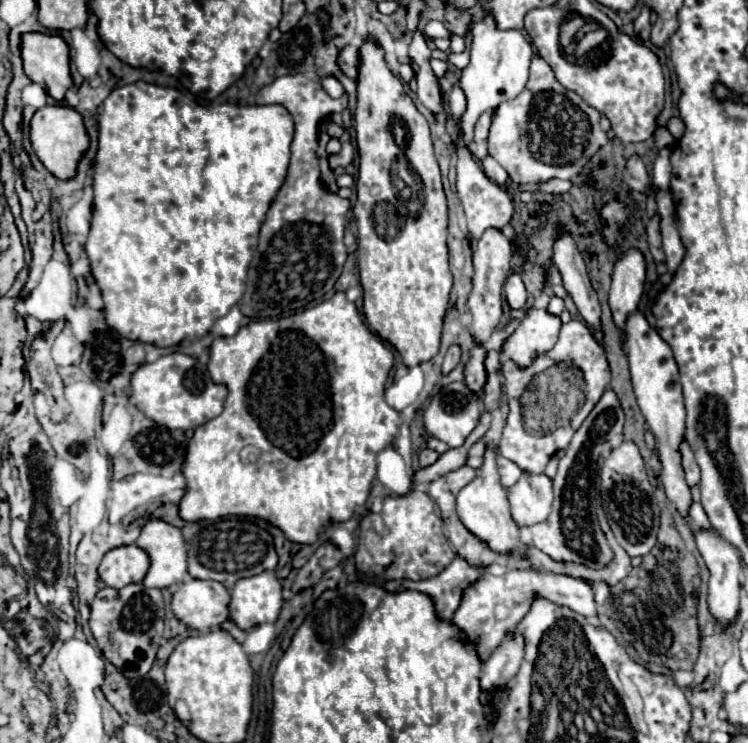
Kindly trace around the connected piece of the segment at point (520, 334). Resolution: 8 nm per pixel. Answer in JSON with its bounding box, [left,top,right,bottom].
[502,309,560,369]

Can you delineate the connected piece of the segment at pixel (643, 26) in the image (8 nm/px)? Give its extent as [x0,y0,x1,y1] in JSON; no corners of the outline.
[634,7,650,41]

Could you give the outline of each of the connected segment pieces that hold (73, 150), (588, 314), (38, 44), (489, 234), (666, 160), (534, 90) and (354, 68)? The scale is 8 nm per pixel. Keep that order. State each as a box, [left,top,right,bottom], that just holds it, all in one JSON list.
[[30,105,90,179],[554,233,602,337],[20,33,72,101],[468,229,512,345],[652,148,671,191],[488,55,608,185],[338,45,360,79]]

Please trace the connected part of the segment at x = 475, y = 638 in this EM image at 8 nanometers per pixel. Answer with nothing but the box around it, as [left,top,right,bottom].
[452,569,596,663]

